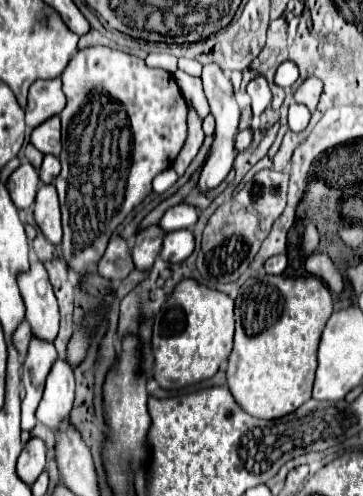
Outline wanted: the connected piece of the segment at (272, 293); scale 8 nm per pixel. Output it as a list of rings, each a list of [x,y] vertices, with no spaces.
[[[264,275],[248,279],[240,287],[236,299],[236,335],[234,349],[228,357],[226,383],[232,391],[236,403],[250,415],[258,419],[276,419],[296,411],[302,403],[310,399],[314,371],[316,371],[316,349],[322,329],[332,315],[332,295],[322,279],[308,277],[282,277]]]

